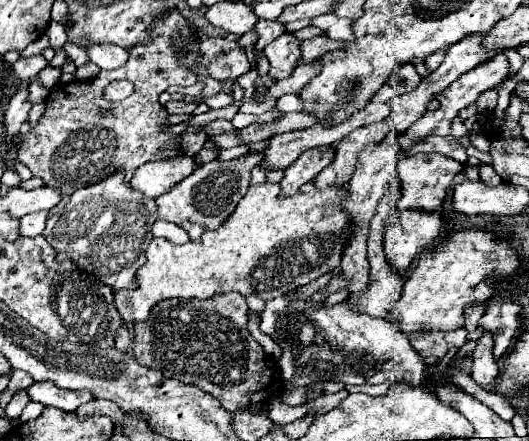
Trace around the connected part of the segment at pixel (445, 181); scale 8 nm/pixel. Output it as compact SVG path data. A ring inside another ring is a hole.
M415 153L415 155L405 155L399 159L399 177L401 177L401 197L397 201L397 211L425 211L425 213L435 213L441 209L447 189L453 183L453 177L463 171L463 165L457 163L455 159L441 155L441 153Z

